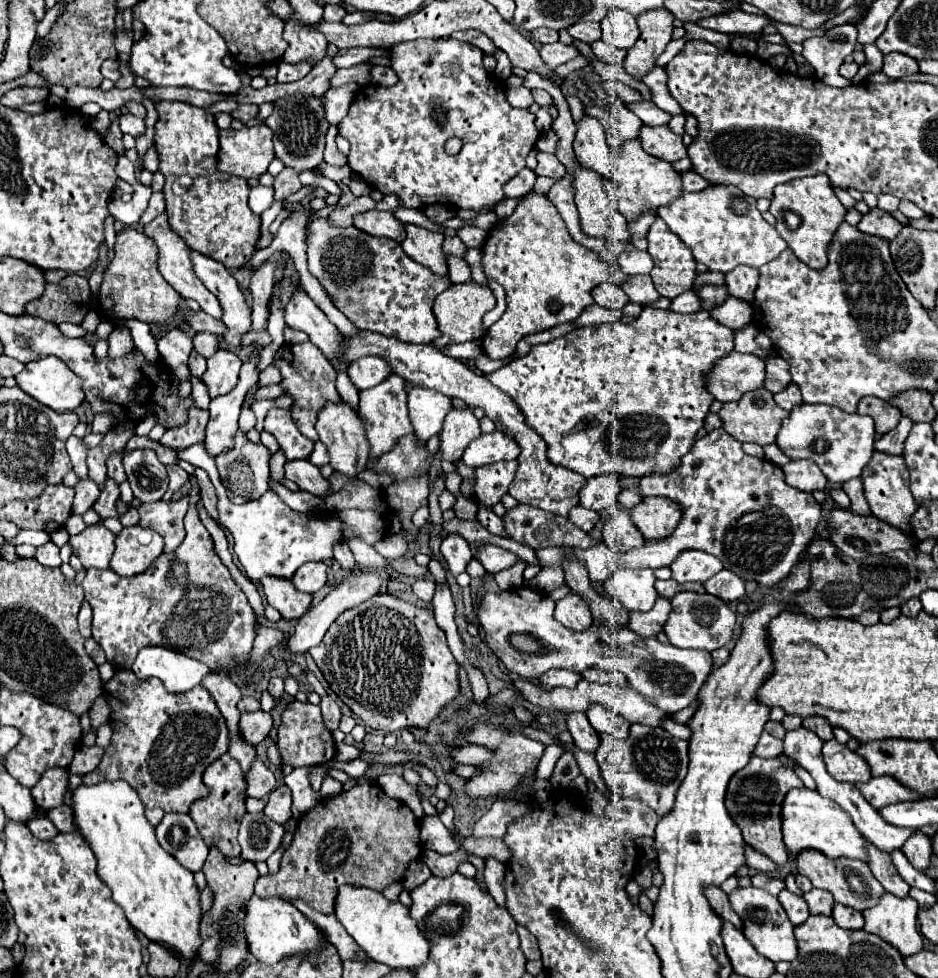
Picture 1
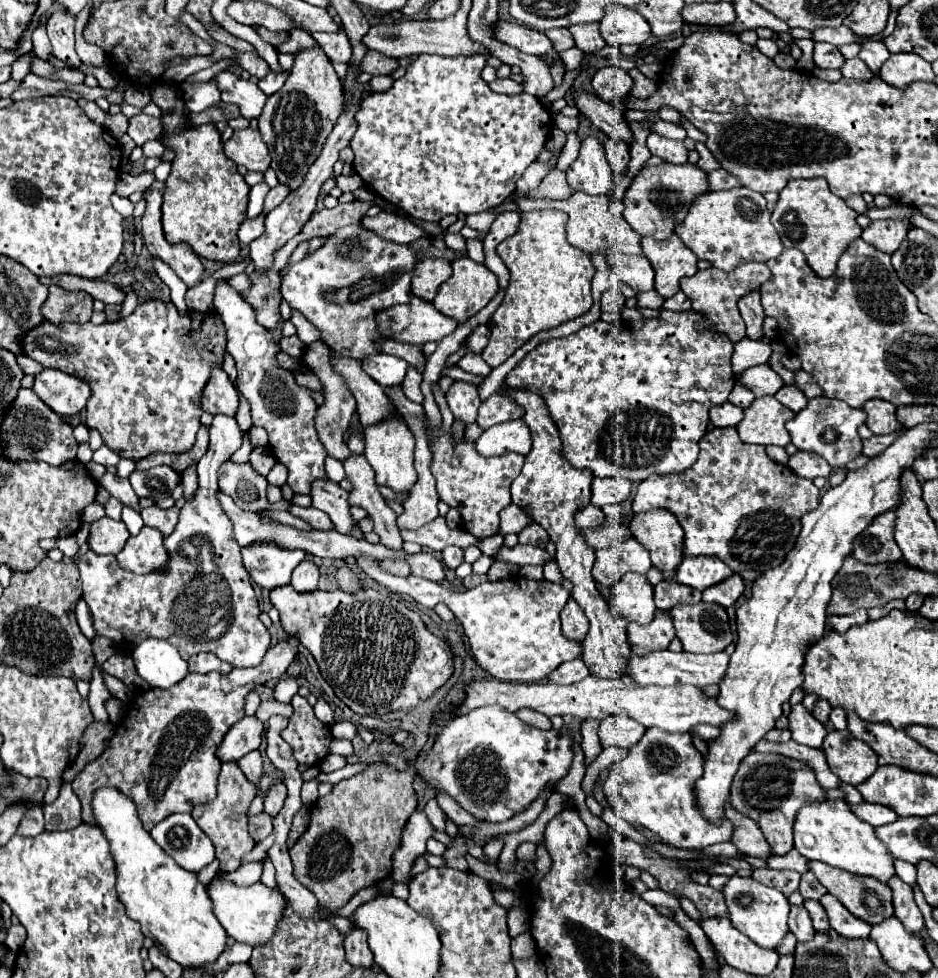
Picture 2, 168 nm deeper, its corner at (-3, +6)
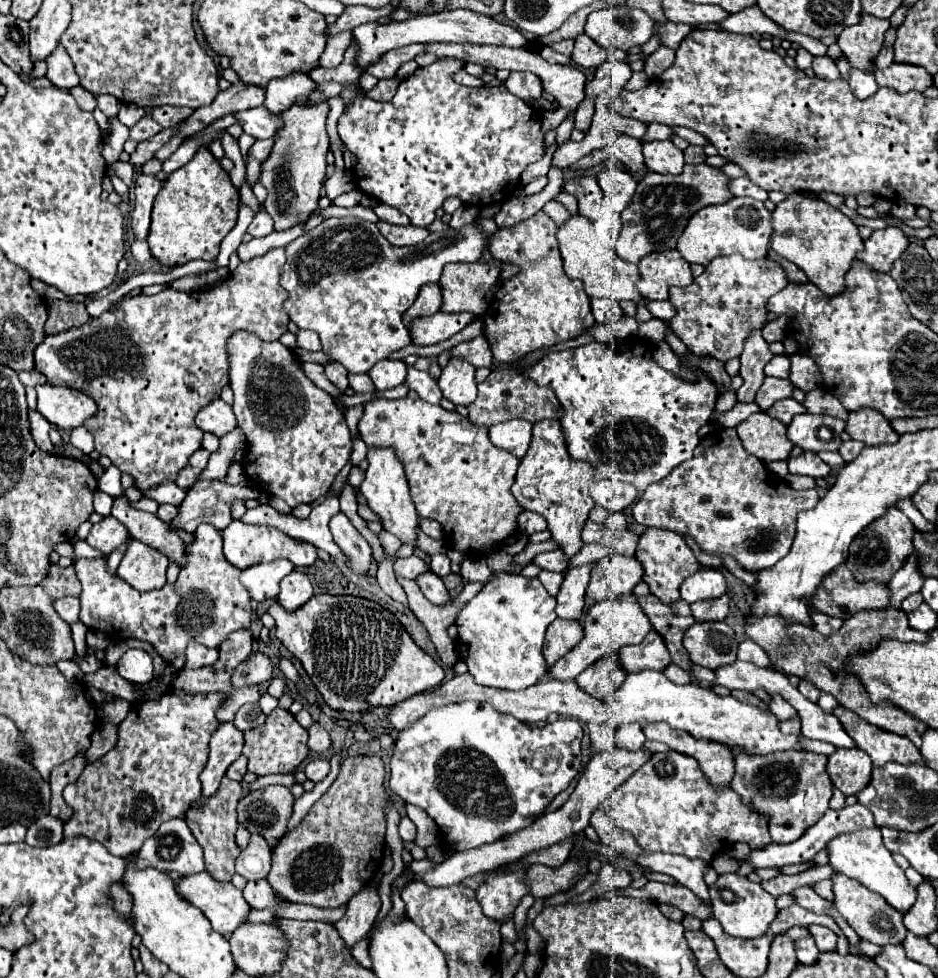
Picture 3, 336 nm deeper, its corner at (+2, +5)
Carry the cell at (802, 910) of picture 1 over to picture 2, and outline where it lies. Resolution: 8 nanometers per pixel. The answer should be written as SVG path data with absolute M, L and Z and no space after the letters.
M791 907L791 913L789 913L789 929L791 933L797 937L799 943L807 943L813 939L815 935L815 929L809 921L809 913L805 907Z

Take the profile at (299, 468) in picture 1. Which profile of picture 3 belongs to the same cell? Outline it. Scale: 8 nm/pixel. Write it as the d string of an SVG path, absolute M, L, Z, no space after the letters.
M338 512L336 516L332 516L330 522L330 532L336 540L336 544L350 556L350 568L360 574L366 572L370 566L370 558L372 558L372 550L370 544L364 540L364 536L354 528L354 524L348 524L348 516L344 512Z

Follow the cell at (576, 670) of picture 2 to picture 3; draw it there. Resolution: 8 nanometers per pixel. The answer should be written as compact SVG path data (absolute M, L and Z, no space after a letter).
M624 594L620 598L612 598L612 600L604 600L604 602L596 602L584 620L584 638L582 642L572 648L564 658L560 658L552 668L550 668L550 676L554 680L560 682L570 682L574 680L586 666L590 666L592 662L596 662L602 656L610 656L614 652L618 652L622 646L626 644L640 644L642 638L652 630L648 616L640 610L638 598L634 594Z

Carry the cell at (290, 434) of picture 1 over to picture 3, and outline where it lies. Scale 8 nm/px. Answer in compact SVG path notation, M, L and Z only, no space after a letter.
M236 332L228 340L228 364L230 388L234 392L234 414L248 440L248 454L244 460L246 474L254 484L268 486L270 492L286 500L290 508L316 502L330 490L334 478L350 458L352 442L344 414L336 408L330 394L304 376L296 356L278 340L264 342L252 332Z

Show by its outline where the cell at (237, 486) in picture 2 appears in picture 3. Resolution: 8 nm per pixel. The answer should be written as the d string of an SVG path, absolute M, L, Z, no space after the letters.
M202 480L202 482L196 482L188 490L184 502L178 508L178 516L170 524L172 524L172 528L182 526L184 530L194 532L198 524L206 522L206 524L212 524L218 530L224 530L232 522L232 504L238 502L238 500L246 502L250 498L258 498L258 494L260 492L258 492L258 488L252 482L240 482L240 484L226 484L224 480L208 480L208 482Z

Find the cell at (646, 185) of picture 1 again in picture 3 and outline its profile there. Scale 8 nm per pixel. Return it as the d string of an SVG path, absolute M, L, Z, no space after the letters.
M686 164L678 176L648 172L638 182L636 194L632 196L632 206L622 212L622 232L616 244L616 254L622 260L638 264L638 260L650 252L676 248L676 240L694 212L732 198L728 192L728 180L730 178L726 174L708 164Z

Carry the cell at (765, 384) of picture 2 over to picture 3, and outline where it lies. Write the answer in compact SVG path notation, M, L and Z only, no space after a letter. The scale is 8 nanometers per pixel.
M764 378L760 390L756 392L756 404L762 410L768 410L774 402L778 402L780 398L788 398L792 394L792 382L790 380L782 380L782 378Z

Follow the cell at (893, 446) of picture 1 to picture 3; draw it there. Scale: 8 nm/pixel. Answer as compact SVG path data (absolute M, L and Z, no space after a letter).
M848 440L848 442L844 442L842 446L840 446L840 454L842 454L842 458L846 460L846 462L852 462L860 452L864 450L864 444L862 442L856 442L856 440Z

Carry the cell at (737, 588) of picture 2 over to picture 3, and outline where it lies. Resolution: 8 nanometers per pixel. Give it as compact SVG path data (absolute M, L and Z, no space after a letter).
M712 598L712 602L696 602L692 604L692 616L698 622L708 622L708 620L724 620L728 616L728 602L730 598Z

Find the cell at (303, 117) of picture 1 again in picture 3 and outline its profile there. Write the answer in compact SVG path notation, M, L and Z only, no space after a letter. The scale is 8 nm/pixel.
M318 102L316 106L292 106L292 110L284 110L284 114L278 114L284 126L274 136L272 154L262 162L262 176L260 182L268 190L268 198L264 200L264 206L268 214L274 218L274 230L288 230L290 226L296 226L296 222L306 222L308 216L318 208L318 198L322 194L322 186L326 180L326 154L330 146L330 138L326 132L326 118L328 118L330 106L328 102Z

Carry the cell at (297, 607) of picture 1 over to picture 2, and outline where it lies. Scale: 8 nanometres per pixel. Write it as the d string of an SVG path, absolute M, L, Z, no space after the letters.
M291 585L273 589L271 603L281 615L281 625L289 637L297 637L303 647L315 657L323 679L333 687L335 695L359 715L385 715L389 711L413 709L419 701L431 697L453 675L453 653L449 645L429 633L417 613L405 607L405 603L383 595L373 589L361 589L357 593L345 591L311 591L295 593Z

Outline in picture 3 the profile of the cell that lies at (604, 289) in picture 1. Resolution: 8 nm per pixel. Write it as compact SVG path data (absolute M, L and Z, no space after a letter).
M592 298L592 314L596 318L596 322L602 324L612 324L618 322L622 318L622 308L616 300L610 298Z

